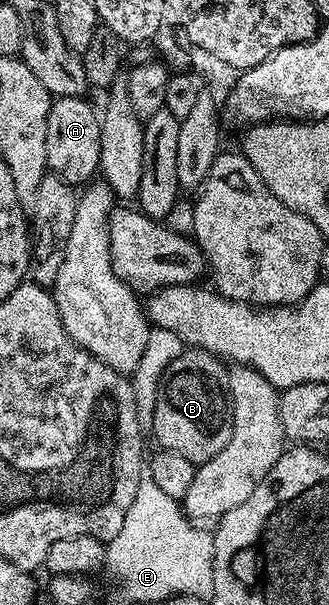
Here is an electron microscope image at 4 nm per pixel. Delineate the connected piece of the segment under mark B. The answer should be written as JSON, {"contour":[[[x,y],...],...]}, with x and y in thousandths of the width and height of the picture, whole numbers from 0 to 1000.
{"contour":[[[562,575],[486,623],[456,702],[477,739],[541,747],[599,767],[663,754],[663,747],[687,740],[705,712],[693,605],[638,582]]]}

